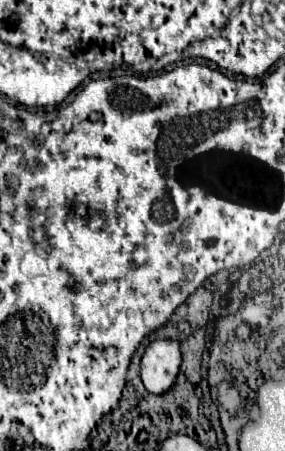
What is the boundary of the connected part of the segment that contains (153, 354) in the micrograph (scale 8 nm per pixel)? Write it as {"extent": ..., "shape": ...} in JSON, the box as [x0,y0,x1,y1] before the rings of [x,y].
{"extent":[142,340,182,394],"shape":[[[172,340],[152,342],[142,356],[142,382],[150,394],[166,394],[172,390],[182,366],[180,344]]]}

